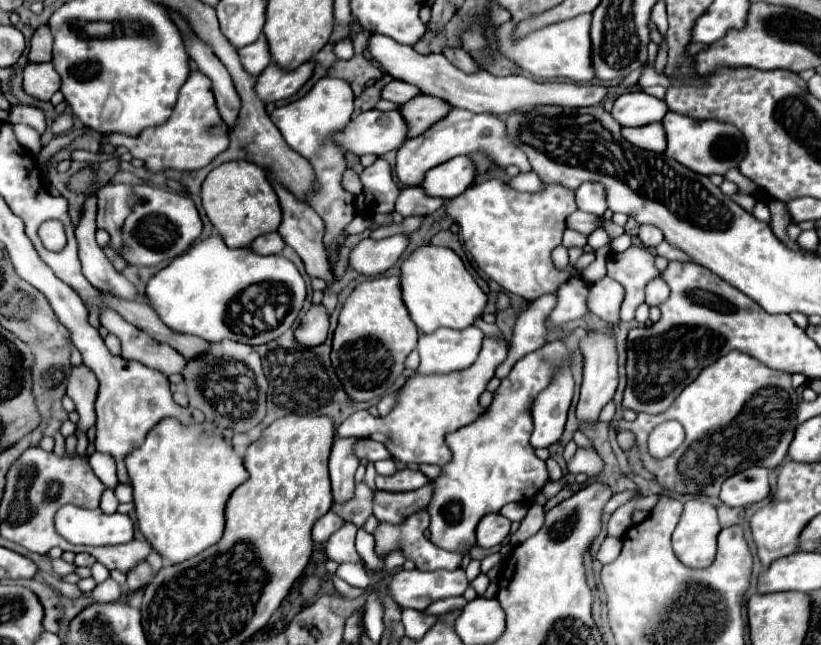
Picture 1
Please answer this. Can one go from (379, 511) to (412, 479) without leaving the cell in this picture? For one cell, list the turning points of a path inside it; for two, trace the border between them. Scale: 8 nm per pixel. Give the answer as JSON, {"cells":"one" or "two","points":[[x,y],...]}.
{"cells":"two","points":[[376,489],[388,492],[407,492],[417,490],[418,488],[423,488],[427,483],[430,482]]}

